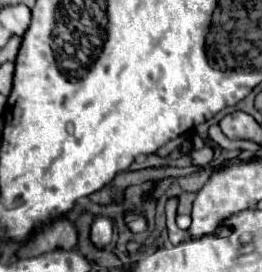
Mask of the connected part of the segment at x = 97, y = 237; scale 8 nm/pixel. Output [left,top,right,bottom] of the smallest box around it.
[90,216,114,248]

